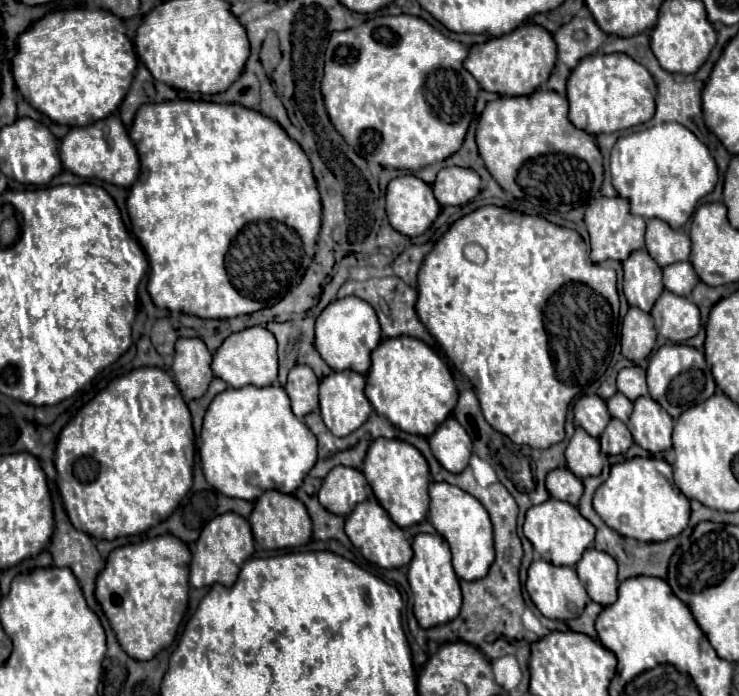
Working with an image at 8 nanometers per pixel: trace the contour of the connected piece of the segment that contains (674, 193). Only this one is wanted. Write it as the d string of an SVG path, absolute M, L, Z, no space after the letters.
M664 122L618 138L610 156L610 172L616 192L630 200L632 214L660 218L672 228L684 226L698 200L718 182L718 168L708 148L678 122Z

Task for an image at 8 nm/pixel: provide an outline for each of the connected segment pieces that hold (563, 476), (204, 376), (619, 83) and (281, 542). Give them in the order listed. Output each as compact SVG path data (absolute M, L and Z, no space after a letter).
M556 468L556 470L552 470L546 476L546 488L548 488L548 492L550 492L552 498L570 502L574 506L578 504L582 492L584 492L582 480L576 478L568 468Z
M178 338L172 362L172 376L186 402L200 398L208 390L208 384L214 378L210 362L212 354L200 338Z
M592 54L580 60L568 78L570 120L588 134L626 130L654 116L656 82L650 72L624 54Z
M266 490L256 502L254 510L250 514L250 526L254 534L254 542L262 546L264 550L282 550L282 548L296 548L302 546L310 540L312 536L312 522L310 516L304 508L304 504L292 496L292 494L282 494L278 490Z

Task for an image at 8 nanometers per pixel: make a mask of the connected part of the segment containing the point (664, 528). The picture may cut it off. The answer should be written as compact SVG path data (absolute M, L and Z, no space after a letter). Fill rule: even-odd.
M656 456L632 458L614 464L606 482L594 494L594 510L598 516L622 536L640 542L662 542L678 536L688 526L690 500L674 486L672 466Z

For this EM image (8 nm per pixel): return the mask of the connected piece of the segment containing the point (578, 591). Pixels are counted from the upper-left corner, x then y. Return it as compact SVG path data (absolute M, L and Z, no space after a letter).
M534 560L532 566L528 568L528 580L526 580L526 590L536 604L536 608L546 616L546 618L556 618L556 620L570 620L578 618L584 612L584 606L590 602L584 586L580 584L576 570L570 566L554 566L546 560Z

